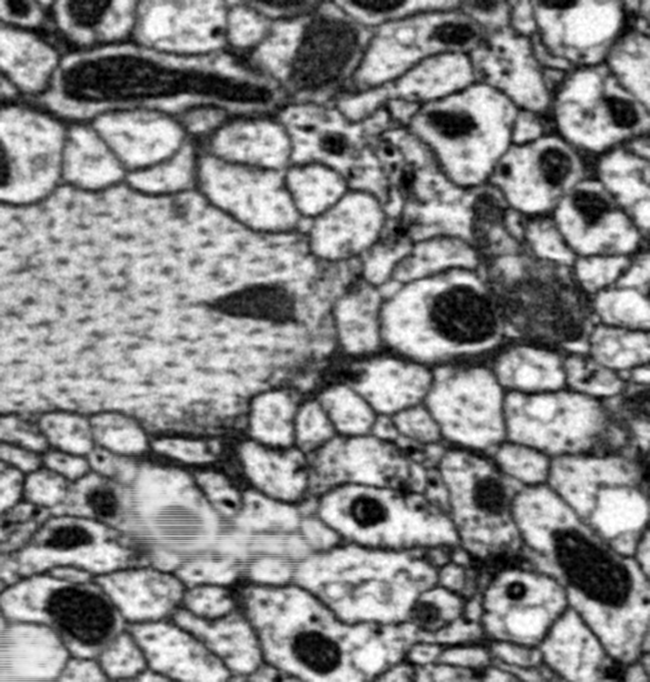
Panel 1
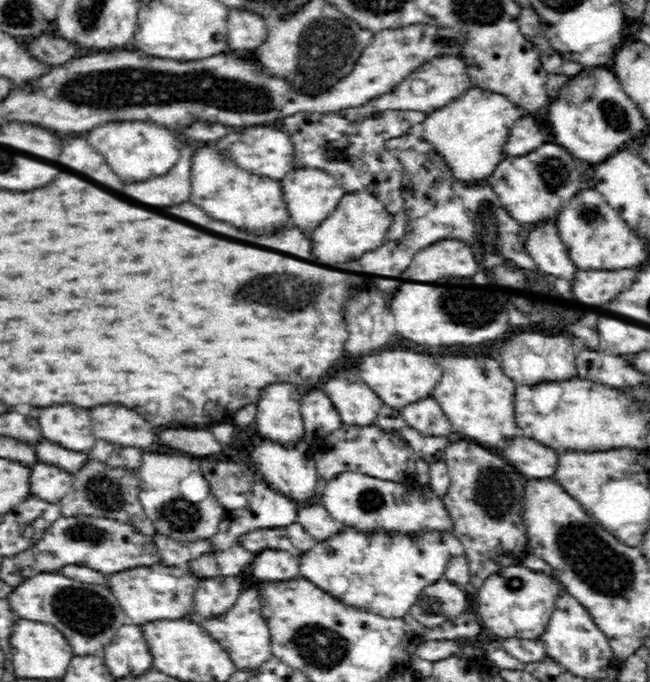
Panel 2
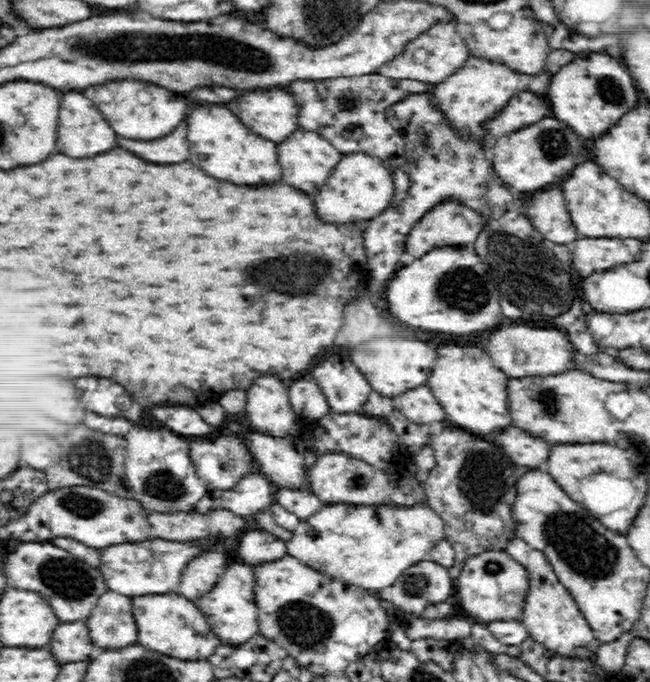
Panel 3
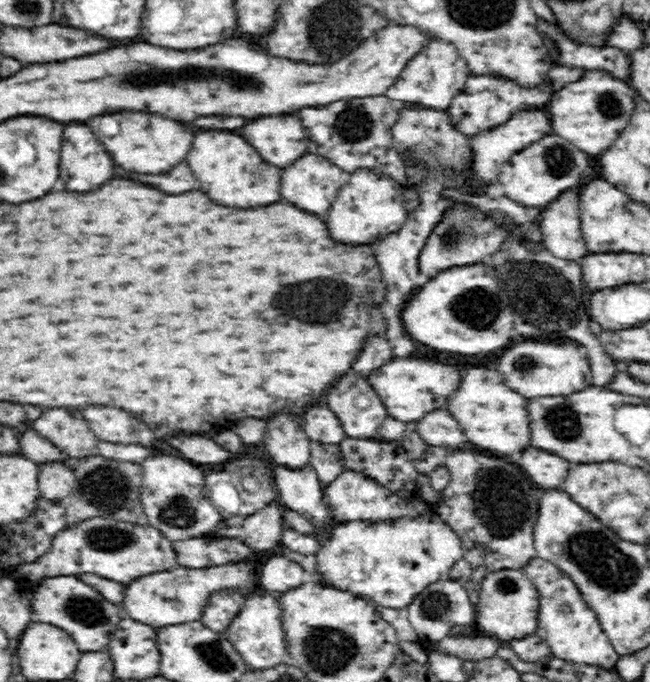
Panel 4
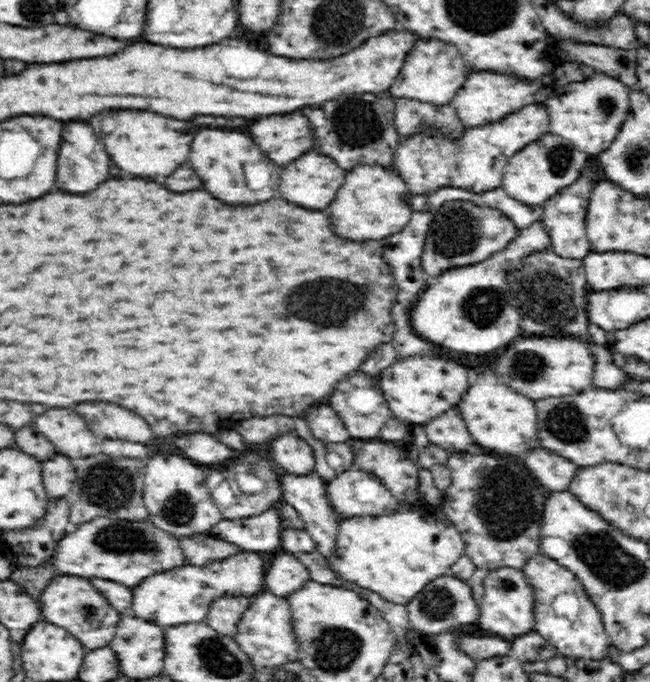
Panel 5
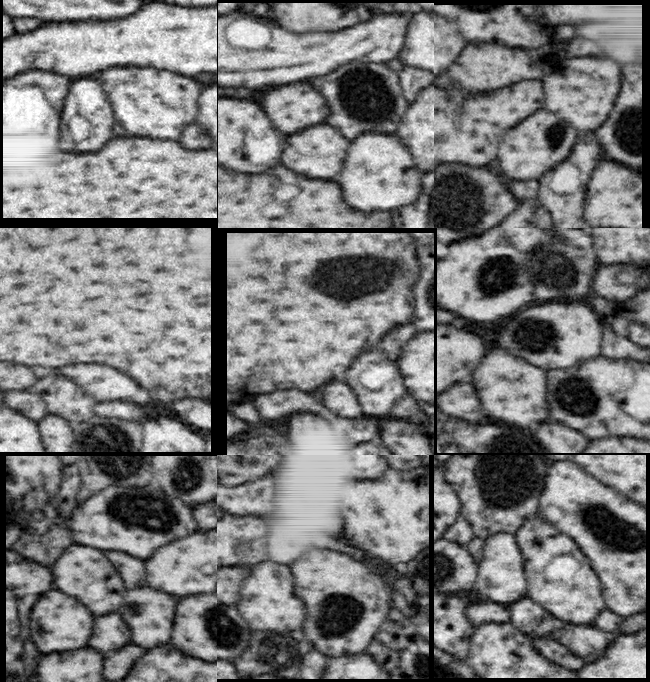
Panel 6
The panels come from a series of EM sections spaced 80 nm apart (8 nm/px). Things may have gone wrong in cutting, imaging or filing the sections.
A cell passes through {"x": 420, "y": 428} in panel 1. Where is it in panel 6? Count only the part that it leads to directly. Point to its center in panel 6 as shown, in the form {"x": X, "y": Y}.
{"x": 462, "y": 402}

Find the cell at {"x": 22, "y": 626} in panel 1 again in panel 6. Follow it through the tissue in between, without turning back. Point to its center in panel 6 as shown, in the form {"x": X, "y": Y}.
{"x": 61, "y": 624}

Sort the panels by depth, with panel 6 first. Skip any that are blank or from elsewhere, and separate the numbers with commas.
6, 5, 4, 3, 2, 1

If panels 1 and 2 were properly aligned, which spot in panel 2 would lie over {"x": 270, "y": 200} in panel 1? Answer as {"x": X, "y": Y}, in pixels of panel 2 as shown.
{"x": 267, "y": 210}

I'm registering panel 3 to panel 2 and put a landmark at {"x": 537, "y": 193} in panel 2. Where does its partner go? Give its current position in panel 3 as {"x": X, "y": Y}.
{"x": 535, "y": 165}

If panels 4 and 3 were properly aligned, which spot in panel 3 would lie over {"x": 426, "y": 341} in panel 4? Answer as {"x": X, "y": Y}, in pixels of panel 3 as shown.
{"x": 417, "y": 319}

